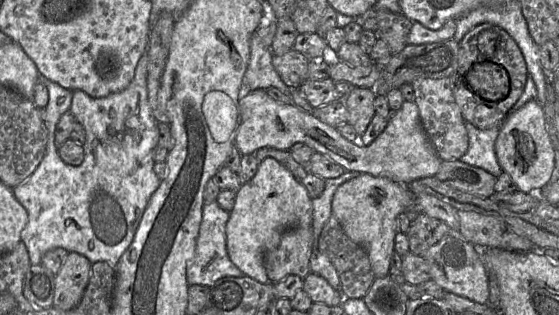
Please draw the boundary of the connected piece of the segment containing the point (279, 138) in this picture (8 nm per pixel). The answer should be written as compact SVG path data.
M256 89L240 99L240 118L235 147L242 155L251 155L261 148L290 150L296 143L305 143L315 152L328 156L341 165L346 171L355 171L377 177L386 177L398 183L407 185L417 179L436 176L441 166L441 159L426 135L420 120L419 108L415 102L404 101L397 112L389 118L385 131L369 146L359 142L353 143L340 135L337 128L320 121L314 113L304 112L293 104L286 105L270 98L265 90Z

